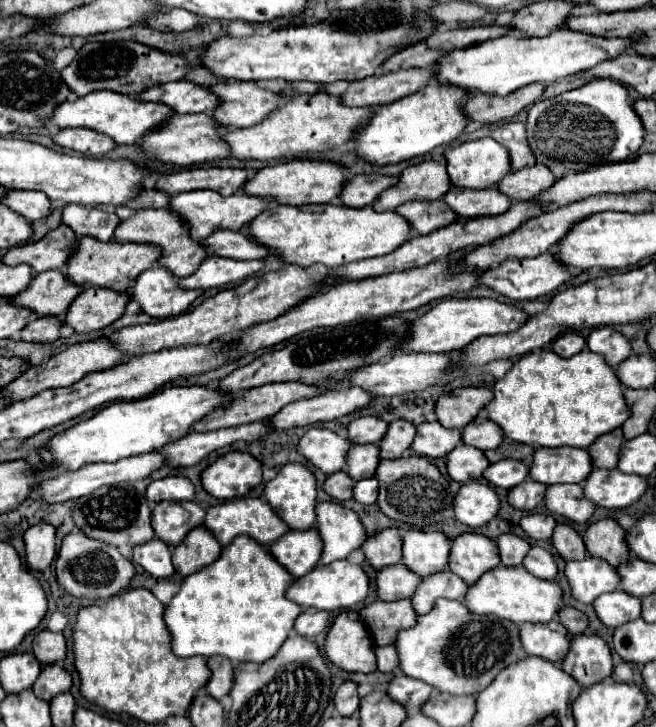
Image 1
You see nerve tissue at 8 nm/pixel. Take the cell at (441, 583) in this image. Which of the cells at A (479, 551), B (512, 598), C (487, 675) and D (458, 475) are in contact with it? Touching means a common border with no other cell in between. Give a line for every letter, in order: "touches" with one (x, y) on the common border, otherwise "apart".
A: touches (457, 575)
B: touches (465, 593)
C: touches (436, 600)
D: apart

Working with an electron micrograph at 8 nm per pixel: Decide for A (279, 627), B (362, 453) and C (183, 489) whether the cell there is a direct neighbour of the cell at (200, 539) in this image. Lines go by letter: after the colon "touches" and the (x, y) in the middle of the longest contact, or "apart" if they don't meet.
A: touches (207, 565)
B: apart
C: apart

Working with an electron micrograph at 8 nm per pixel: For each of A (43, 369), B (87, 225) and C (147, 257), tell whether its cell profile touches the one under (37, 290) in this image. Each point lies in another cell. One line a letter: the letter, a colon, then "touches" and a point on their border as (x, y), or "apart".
A: apart
B: apart
C: touches (71, 282)

